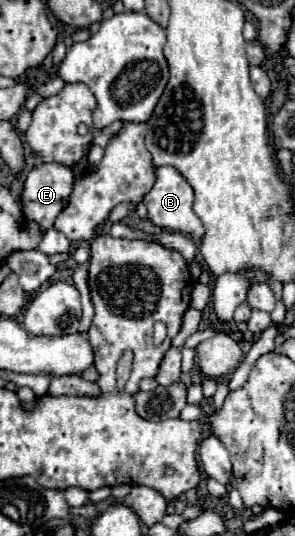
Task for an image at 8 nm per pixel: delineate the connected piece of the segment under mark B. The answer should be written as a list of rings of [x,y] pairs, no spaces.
[[[169,165],[157,167],[155,171],[155,185],[149,189],[149,193],[143,197],[143,203],[147,205],[147,219],[167,231],[177,231],[183,235],[191,235],[193,241],[199,241],[203,237],[203,223],[201,219],[193,213],[193,187],[189,187],[187,179]]]

